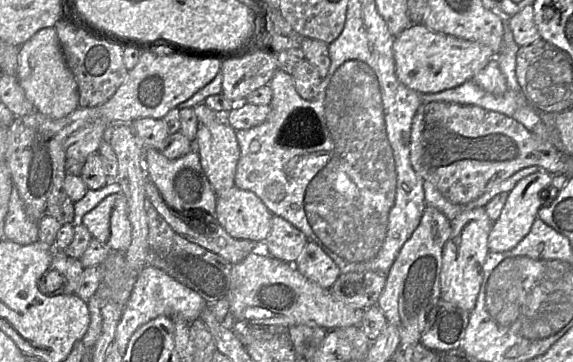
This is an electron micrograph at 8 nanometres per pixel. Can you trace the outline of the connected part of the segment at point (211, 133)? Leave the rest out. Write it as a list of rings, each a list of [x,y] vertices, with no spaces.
[[[226,122],[200,124],[194,140],[205,175],[217,195],[235,186],[240,147],[234,130]]]

